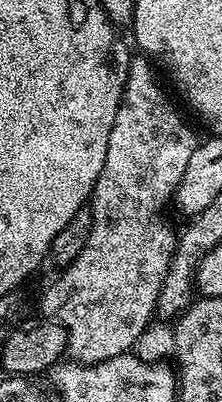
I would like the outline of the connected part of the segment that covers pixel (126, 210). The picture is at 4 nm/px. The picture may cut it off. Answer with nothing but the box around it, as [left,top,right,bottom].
[40,58,199,364]

